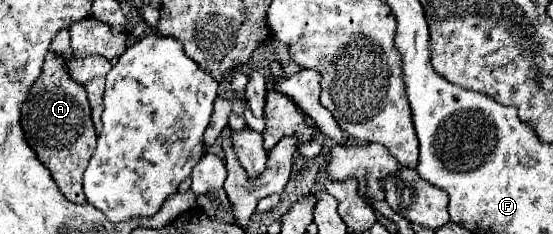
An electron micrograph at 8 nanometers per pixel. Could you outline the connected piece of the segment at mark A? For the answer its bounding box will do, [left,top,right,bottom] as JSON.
[20,52,96,204]

